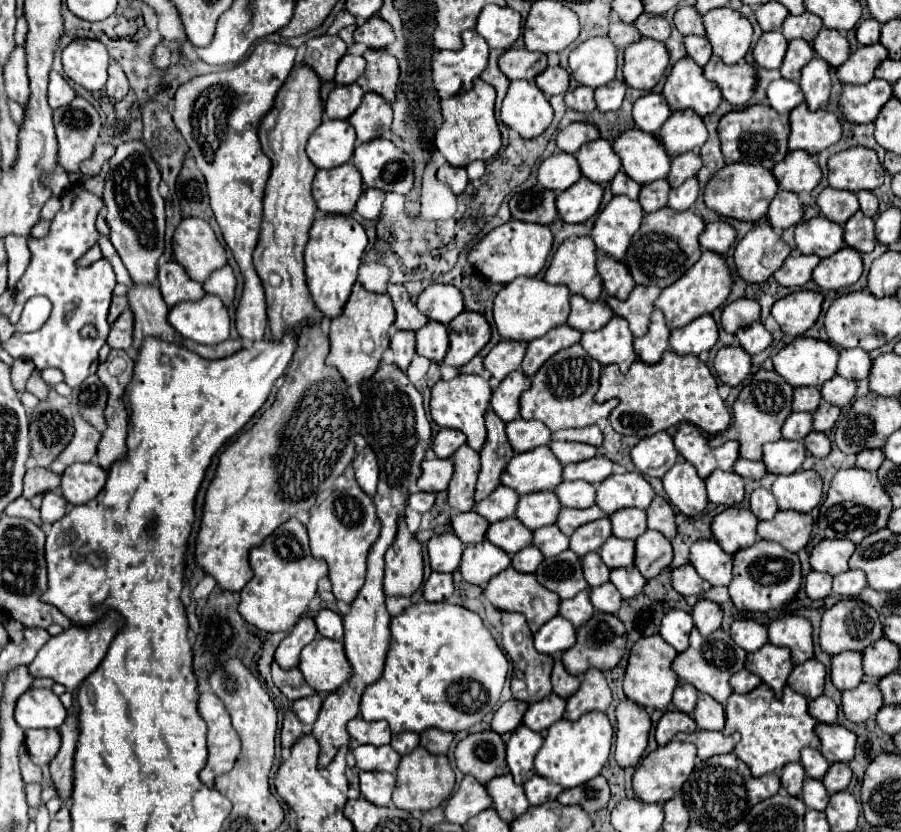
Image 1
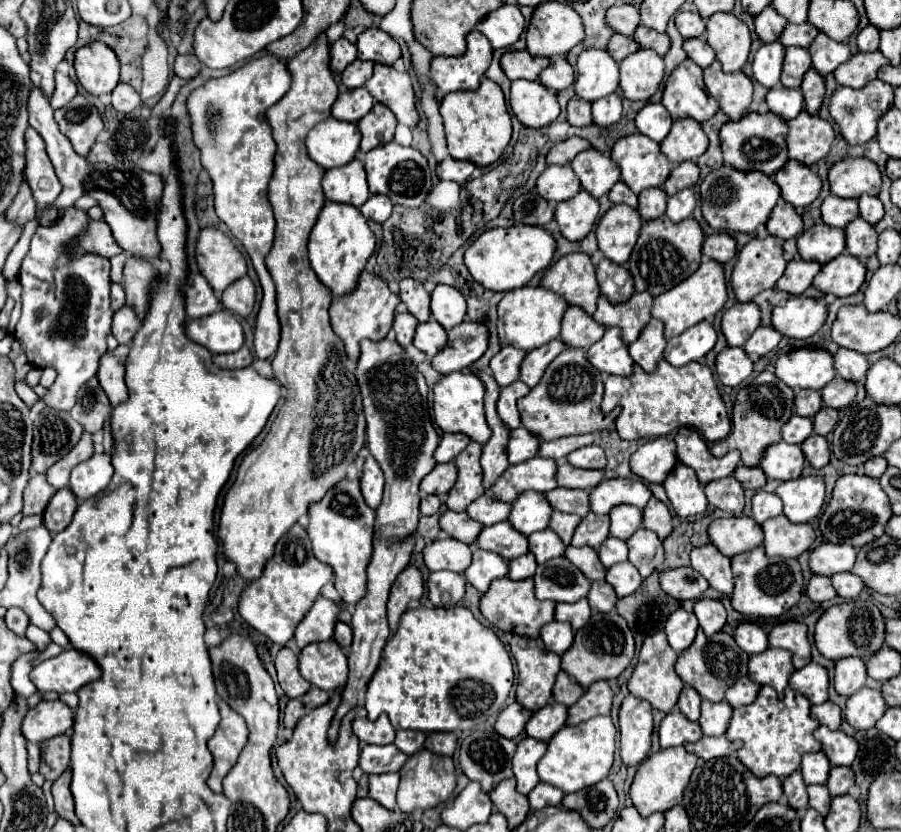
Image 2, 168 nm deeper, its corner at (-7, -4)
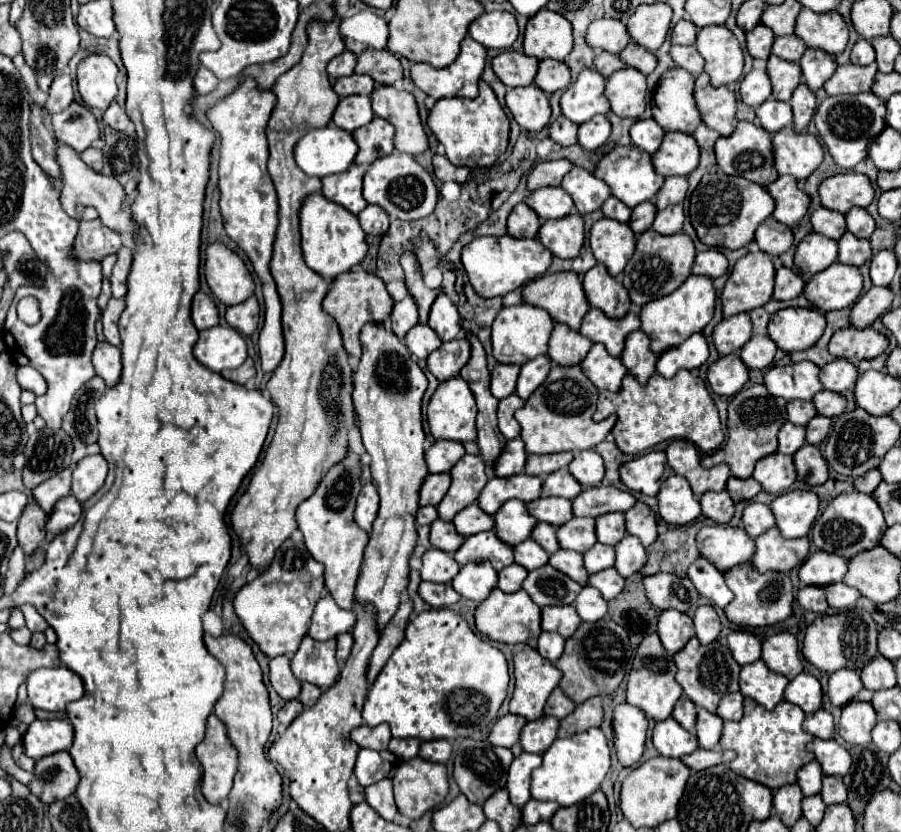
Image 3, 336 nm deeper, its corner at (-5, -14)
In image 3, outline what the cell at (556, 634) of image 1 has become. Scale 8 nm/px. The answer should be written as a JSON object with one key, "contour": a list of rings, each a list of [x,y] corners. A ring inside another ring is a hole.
{"contour":[[[543,632],[539,636],[539,654],[543,658],[549,658],[551,662],[557,662],[563,654],[563,644],[565,644],[565,638],[561,638],[559,634],[553,634],[553,632]]]}

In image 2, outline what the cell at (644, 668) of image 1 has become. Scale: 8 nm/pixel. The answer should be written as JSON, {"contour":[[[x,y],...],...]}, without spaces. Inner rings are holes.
{"contour":[[[657,632],[657,634],[647,636],[643,646],[641,646],[633,676],[629,680],[629,692],[641,700],[647,700],[655,710],[661,710],[665,714],[671,712],[675,708],[679,692],[683,688],[683,682],[675,674],[675,660],[677,658],[679,658],[679,654],[669,646],[665,632]]]}

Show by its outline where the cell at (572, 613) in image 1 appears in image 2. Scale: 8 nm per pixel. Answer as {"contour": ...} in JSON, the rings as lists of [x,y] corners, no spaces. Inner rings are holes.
{"contour":[[[587,598],[573,602],[573,604],[563,602],[563,604],[557,604],[557,608],[555,608],[555,620],[569,622],[573,626],[573,630],[583,628],[583,624],[587,624],[589,616],[591,616],[591,610],[589,610]]]}

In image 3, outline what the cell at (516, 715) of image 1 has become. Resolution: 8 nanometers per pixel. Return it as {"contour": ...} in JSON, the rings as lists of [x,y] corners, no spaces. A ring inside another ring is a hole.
{"contour":[[[507,714],[501,716],[495,726],[489,732],[489,742],[493,746],[503,746],[503,748],[511,748],[515,742],[519,742],[519,732],[525,726],[525,718],[515,716],[515,714]]]}

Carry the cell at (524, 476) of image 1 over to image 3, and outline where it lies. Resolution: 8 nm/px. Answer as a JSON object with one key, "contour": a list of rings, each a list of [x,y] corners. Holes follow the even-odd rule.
{"contour":[[[515,474],[509,478],[493,476],[481,490],[477,504],[485,514],[493,516],[511,498],[517,498],[523,502],[531,502],[539,498],[541,486],[543,486],[543,480],[529,474]]]}

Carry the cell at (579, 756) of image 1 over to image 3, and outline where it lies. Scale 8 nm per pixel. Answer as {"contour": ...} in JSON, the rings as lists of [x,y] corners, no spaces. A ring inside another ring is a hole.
{"contour":[[[589,728],[569,738],[557,738],[543,754],[543,764],[533,772],[531,796],[535,800],[553,800],[559,806],[577,804],[599,788],[609,766],[609,744],[601,728]]]}

